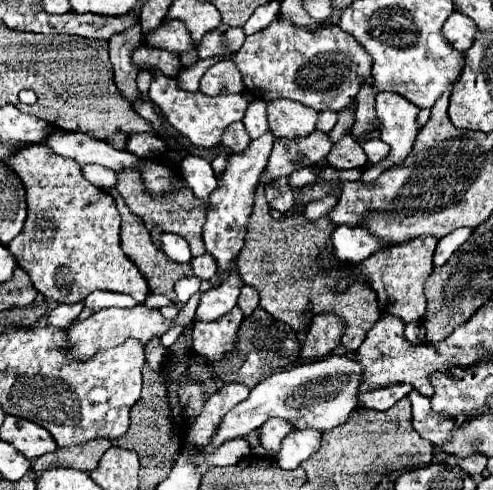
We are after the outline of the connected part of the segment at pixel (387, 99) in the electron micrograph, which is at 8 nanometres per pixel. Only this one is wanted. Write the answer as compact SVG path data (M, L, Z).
M380 92L376 96L376 116L380 118L382 140L392 144L392 150L402 150L402 142L408 142L406 152L410 154L420 132L416 122L420 108L398 96L396 92Z

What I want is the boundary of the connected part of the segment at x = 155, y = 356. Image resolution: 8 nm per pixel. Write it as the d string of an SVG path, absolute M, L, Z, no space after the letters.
M152 340L148 346L146 346L148 354L146 354L146 362L150 364L150 368L158 368L162 364L162 356L164 356L164 348L160 346L160 340Z

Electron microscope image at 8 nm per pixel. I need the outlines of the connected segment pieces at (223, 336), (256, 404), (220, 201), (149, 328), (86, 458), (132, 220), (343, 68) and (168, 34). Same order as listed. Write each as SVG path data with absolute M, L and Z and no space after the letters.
M238 306L218 320L198 320L190 332L194 352L204 356L206 362L222 360L228 352L234 350L242 320L244 314Z
M328 356L324 360L306 362L302 366L276 372L262 380L250 396L234 406L222 420L218 428L218 436L214 436L214 442L200 452L210 452L210 448L218 448L218 444L240 438L252 430L258 430L268 418L276 416L286 422L290 422L298 430L314 428L314 430L332 430L334 426L340 426L346 422L348 414L358 406L358 390L362 382L362 366L350 356Z
M266 132L264 136L256 138L254 142L250 142L248 150L242 154L232 154L228 158L228 164L222 172L222 178L218 182L218 188L210 194L210 208L206 212L206 224L204 224L204 244L206 244L206 252L210 252L218 264L218 272L216 276L210 278L212 286L220 286L222 280L222 272L226 272L232 266L232 260L240 254L242 246L244 246L244 236L246 236L246 226L248 226L248 218L252 214L254 208L254 194L256 188L260 184L260 176L266 168L270 150L272 150L272 142L274 142L274 134Z
M138 304L138 308L130 308L130 310L122 310L122 308L106 308L102 312L92 314L88 320L84 322L74 322L68 328L68 356L76 362L86 362L90 360L96 352L100 350L108 350L114 346L124 344L128 338L138 340L140 344L148 344L152 338L160 338L162 334L166 334L172 326L176 324L174 320L168 320L160 314L160 310L148 310L144 304Z
M90 440L86 444L78 444L74 448L58 448L58 452L40 456L32 470L34 472L44 472L50 468L76 468L76 470L84 470L90 472L98 466L102 454L110 448L110 440Z
M104 188L104 192L108 192L118 210L120 210L120 216L122 216L122 226L120 226L120 244L122 244L122 250L124 254L138 266L138 270L148 278L148 286L150 286L150 292L152 294L164 294L168 296L172 302L174 302L174 284L180 280L180 278L186 278L186 276L192 276L192 268L190 264L178 264L178 262L172 262L168 256L164 256L162 250L158 250L154 246L154 242L150 240L150 232L146 230L146 226L142 224L142 220L130 212L130 208L126 206L126 202L122 200L122 196L118 194L116 188Z
M278 16L264 30L246 38L244 46L232 56L242 74L246 90L264 102L290 98L314 110L338 112L356 100L362 80L372 72L368 52L338 26L306 30L286 16Z
M168 20L162 26L158 26L156 30L148 32L144 36L146 44L152 48L162 48L168 50L172 54L180 54L192 48L192 38L190 32L186 30L186 26L180 20Z

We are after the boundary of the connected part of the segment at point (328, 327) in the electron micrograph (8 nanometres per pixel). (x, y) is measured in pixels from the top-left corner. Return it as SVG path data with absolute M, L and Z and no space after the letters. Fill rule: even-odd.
M318 314L314 316L310 330L302 340L300 356L306 360L328 356L340 342L344 322L334 314Z

